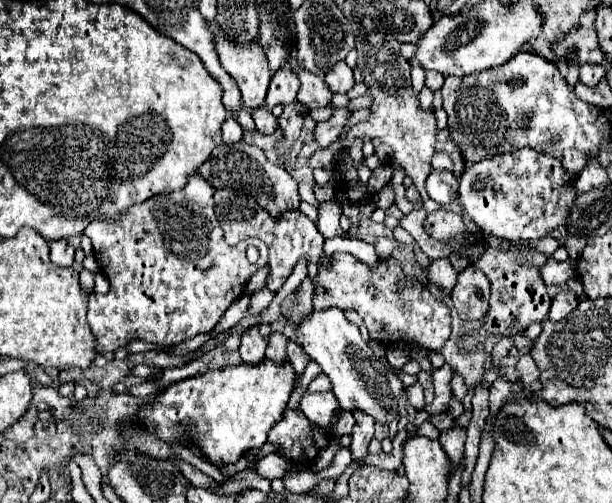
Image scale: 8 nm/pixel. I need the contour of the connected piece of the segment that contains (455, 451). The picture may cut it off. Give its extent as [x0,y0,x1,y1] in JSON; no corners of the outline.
[440,427,466,473]

